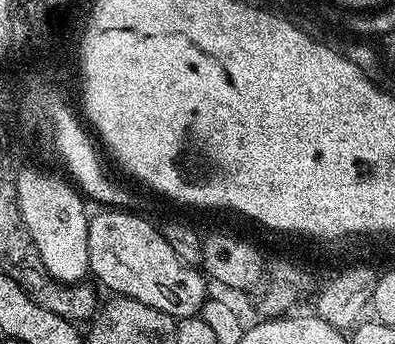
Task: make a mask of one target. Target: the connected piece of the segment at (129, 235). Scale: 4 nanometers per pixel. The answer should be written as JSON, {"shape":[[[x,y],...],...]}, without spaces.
{"shape":[[[100,210],[88,222],[88,270],[97,276],[113,293],[129,296],[138,302],[146,302],[146,306],[154,306],[154,310],[162,310],[166,314],[183,318],[197,315],[204,301],[209,299],[209,281],[199,267],[182,262],[178,254],[166,242],[166,238],[158,231],[157,225],[143,220],[132,210]]]}

